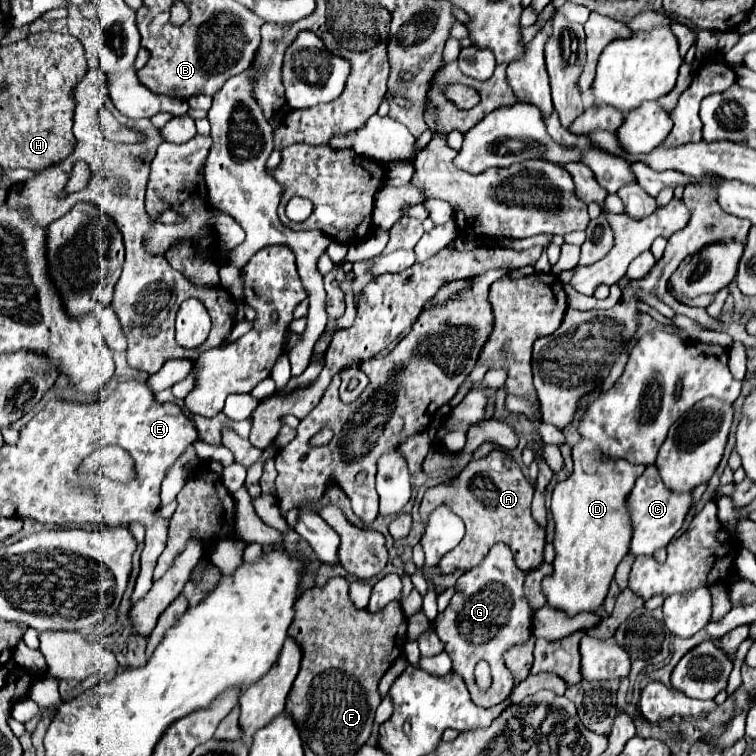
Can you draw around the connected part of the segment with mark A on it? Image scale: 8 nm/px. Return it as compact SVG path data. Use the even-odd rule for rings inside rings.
M493 449L489 455L471 461L461 473L451 477L445 483L429 487L423 495L419 515L423 521L435 511L439 505L447 505L453 513L457 513L467 527L467 533L459 547L451 553L445 553L439 561L443 573L453 573L455 569L473 569L477 567L489 549L503 541L511 547L515 563L521 571L535 569L543 561L543 545L545 545L545 529L531 515L531 499L533 485L525 479L515 459L501 451Z

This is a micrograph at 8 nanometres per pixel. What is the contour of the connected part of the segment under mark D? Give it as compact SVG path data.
M581 439L573 447L573 473L553 489L551 515L555 521L555 559L553 573L543 577L541 589L547 605L573 617L581 611L597 611L609 591L609 583L617 565L629 551L631 523L625 509L625 499L633 489L645 465L633 465L625 459L601 459L599 447Z

